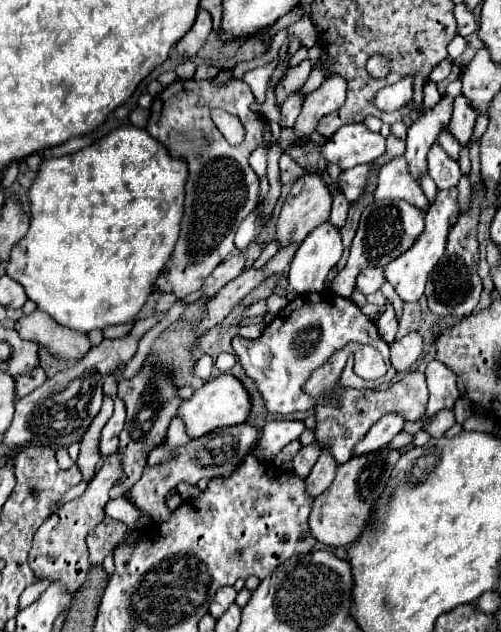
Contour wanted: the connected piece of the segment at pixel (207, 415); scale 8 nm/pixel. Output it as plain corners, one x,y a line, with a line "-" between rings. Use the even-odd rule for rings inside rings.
223,373
217,379
207,381
201,389
197,389
191,399
185,399
177,413
185,421
187,433
191,437
201,437
205,433
211,433
213,429
219,429
219,427
245,423
251,413
251,395
247,393
243,383
235,375

